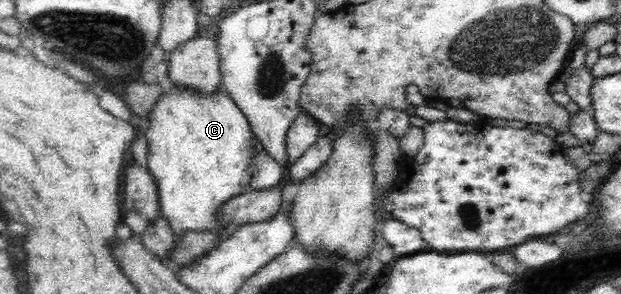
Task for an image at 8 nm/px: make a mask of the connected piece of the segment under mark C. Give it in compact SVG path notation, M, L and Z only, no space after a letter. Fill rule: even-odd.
M176 85L170 93L164 93L163 96L156 101L155 108L149 114L150 125L144 135L148 142L148 171L154 177L156 191L158 192L158 203L161 216L168 222L174 240L181 240L187 232L223 232L223 224L219 223L219 208L223 208L223 204L227 204L234 196L243 194L249 190L249 182L253 176L254 157L258 145L255 136L250 129L250 124L246 116L239 110L239 107L229 97L229 93L222 87L219 92L213 92L211 96L202 96L202 93L194 92L191 88L182 88L182 85Z

